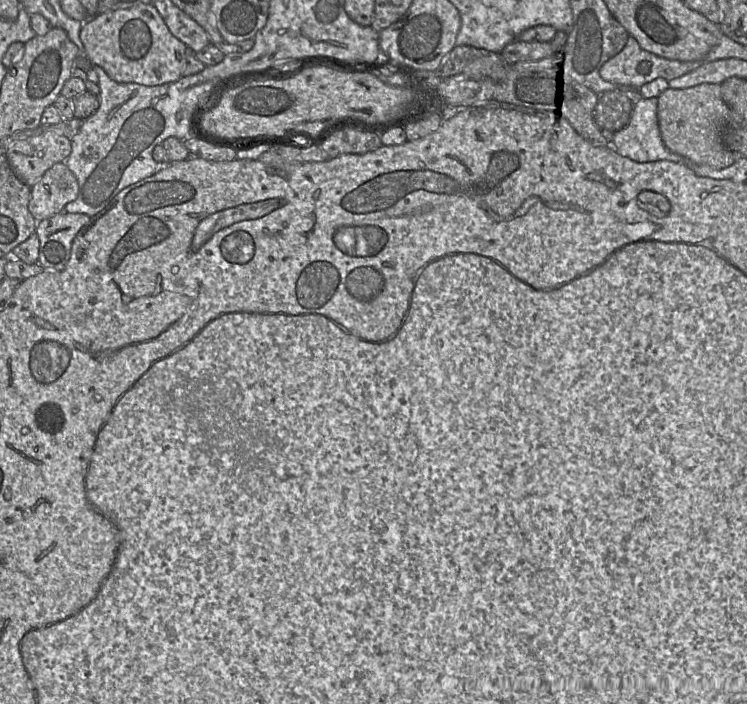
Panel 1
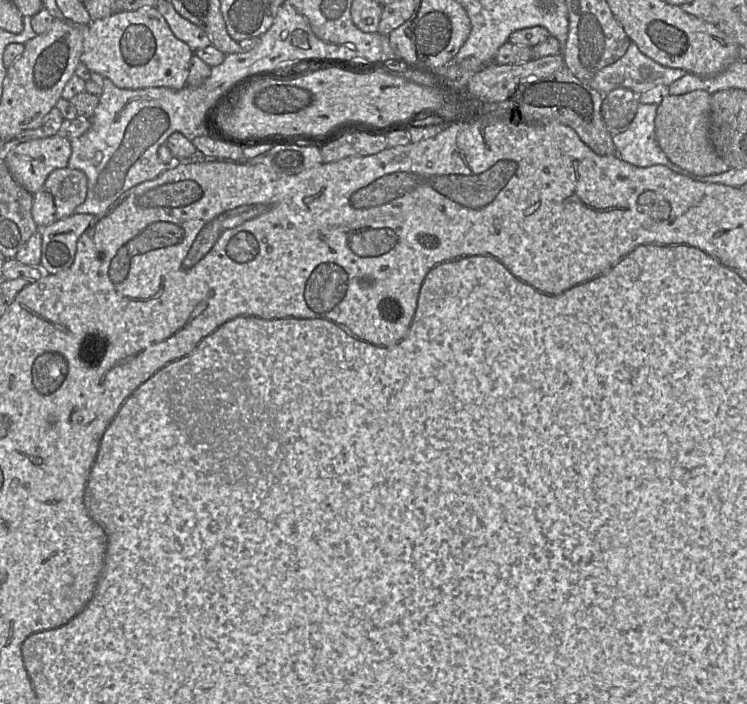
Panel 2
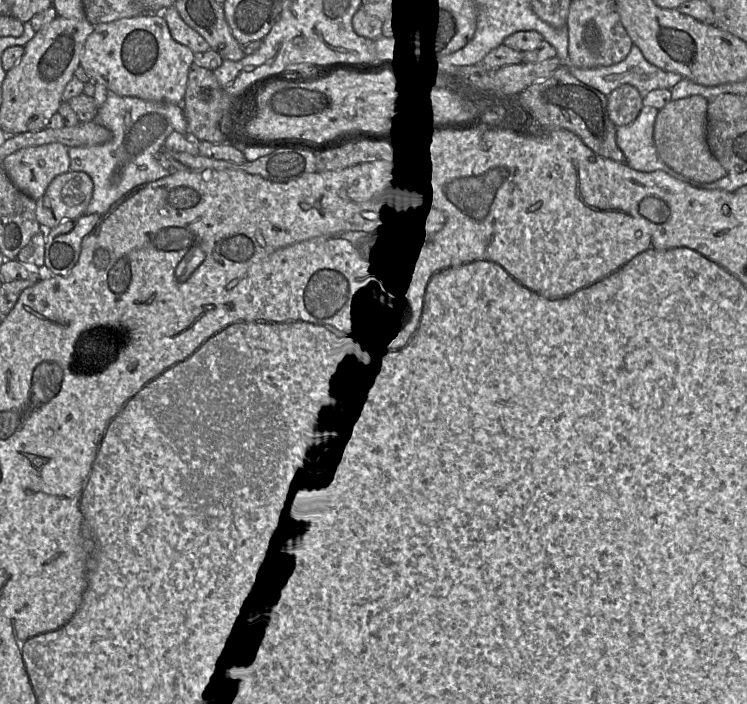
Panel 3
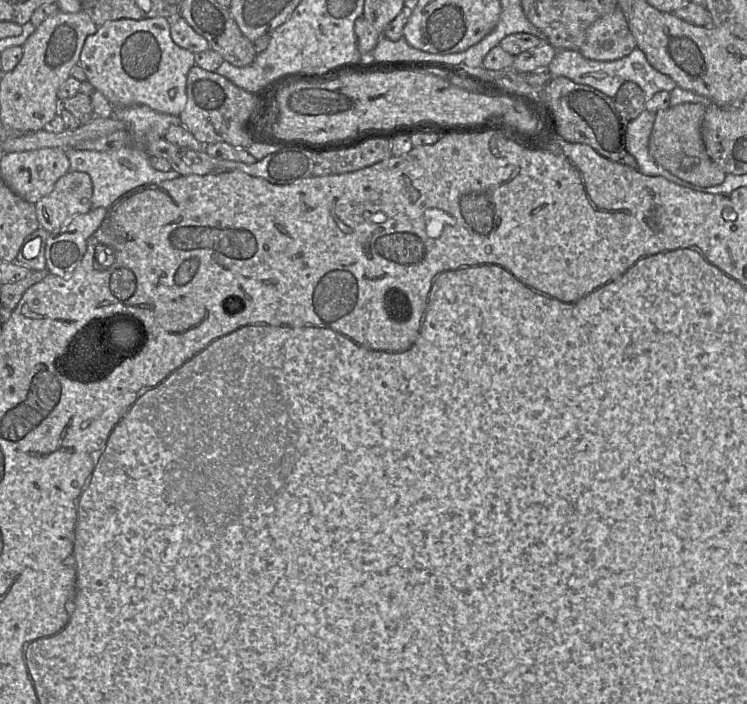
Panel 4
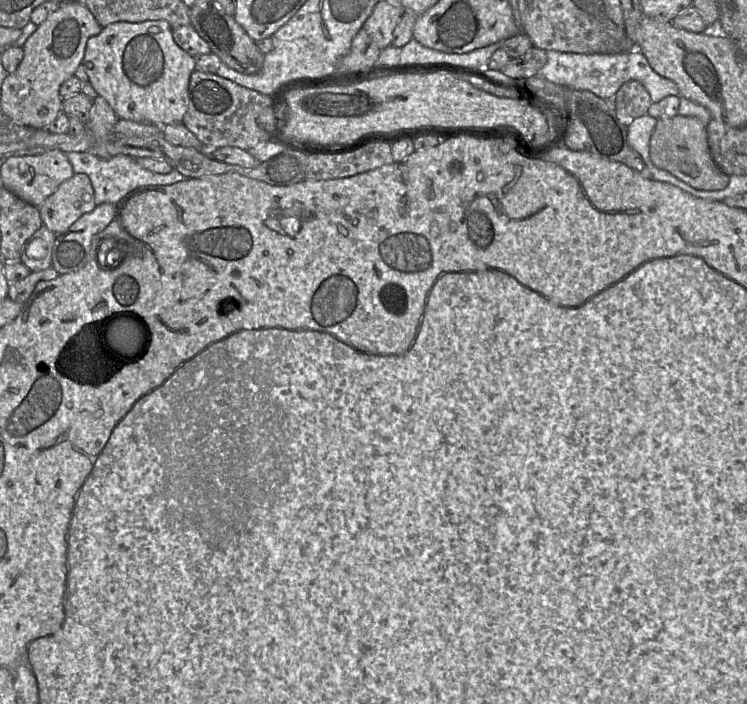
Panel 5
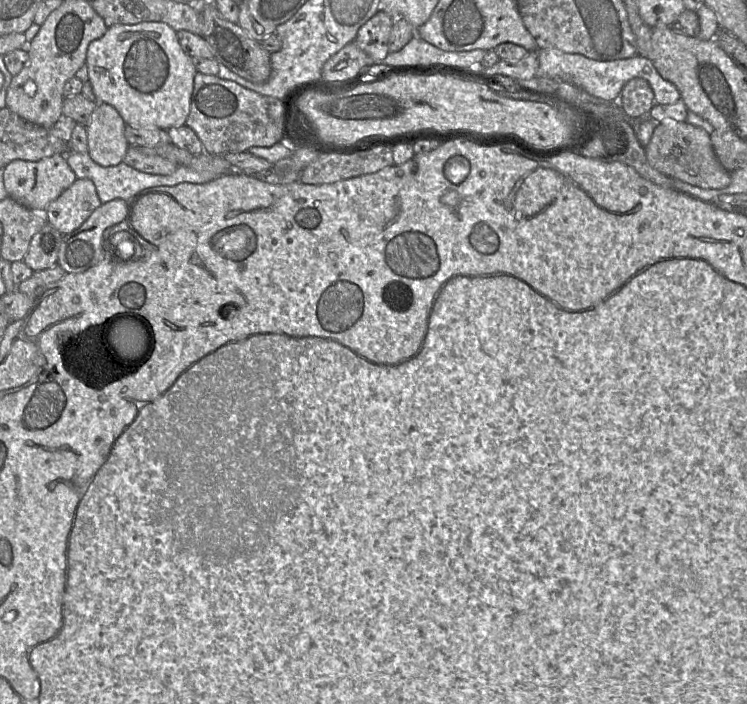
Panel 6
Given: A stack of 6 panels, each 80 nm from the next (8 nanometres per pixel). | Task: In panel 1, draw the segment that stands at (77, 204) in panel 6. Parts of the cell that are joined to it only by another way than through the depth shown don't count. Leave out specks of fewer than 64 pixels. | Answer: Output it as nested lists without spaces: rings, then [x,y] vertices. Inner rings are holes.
[[[64,162],[56,163],[31,187],[28,209],[39,222],[64,212],[66,204],[74,201],[78,193],[76,176]]]

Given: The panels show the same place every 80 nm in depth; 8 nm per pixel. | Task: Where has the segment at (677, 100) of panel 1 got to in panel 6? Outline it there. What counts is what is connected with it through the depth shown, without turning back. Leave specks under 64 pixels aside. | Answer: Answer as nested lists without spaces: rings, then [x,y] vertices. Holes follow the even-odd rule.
[[[667,118],[659,122],[644,150],[648,163],[669,178],[704,189],[723,189],[731,182],[730,172],[721,165],[714,152],[710,135],[687,121]]]

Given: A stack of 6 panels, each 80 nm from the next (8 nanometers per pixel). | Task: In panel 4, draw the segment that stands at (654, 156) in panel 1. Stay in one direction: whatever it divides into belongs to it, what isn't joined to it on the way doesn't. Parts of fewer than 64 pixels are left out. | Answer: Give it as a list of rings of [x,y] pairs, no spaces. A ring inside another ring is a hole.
[[[645,109],[637,118],[627,123],[625,145],[627,151],[635,157],[638,170],[648,176],[662,176],[686,188],[701,191],[701,186],[692,184],[673,175],[650,156],[648,143],[655,122],[655,113]]]

